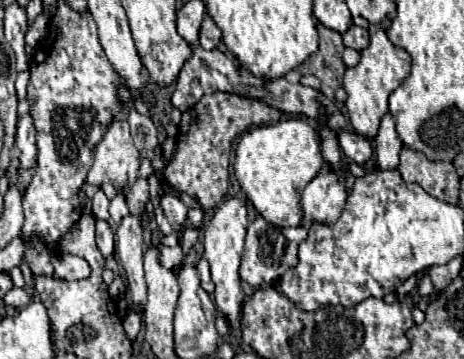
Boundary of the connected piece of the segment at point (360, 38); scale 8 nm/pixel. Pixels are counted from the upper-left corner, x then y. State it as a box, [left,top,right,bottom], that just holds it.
[342,26,368,50]

